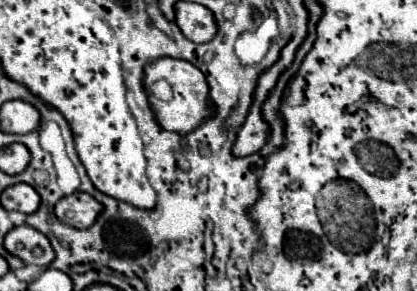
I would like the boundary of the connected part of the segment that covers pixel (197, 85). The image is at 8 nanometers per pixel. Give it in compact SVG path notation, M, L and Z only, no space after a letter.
M158 58L150 64L144 66L144 86L148 86L148 80L166 80L172 90L174 98L170 102L150 102L152 112L156 116L156 122L170 132L178 134L188 134L192 132L206 116L212 114L212 106L208 104L208 84L204 74L190 62L186 60L176 60L176 58Z

